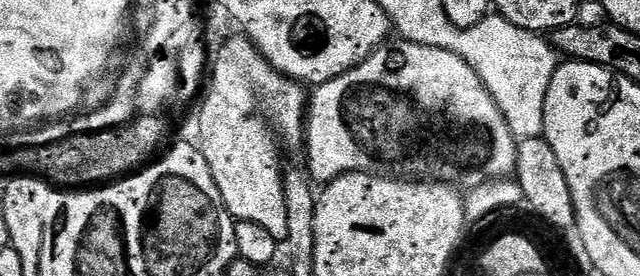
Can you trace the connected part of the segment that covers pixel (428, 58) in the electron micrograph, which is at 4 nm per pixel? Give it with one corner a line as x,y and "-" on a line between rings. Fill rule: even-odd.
396,42
378,47
368,59
365,59
355,69
320,84
314,90
317,91
314,95
312,92
307,103
307,122
303,127
303,143
309,146
308,174
318,184
321,182
321,185
332,183
340,175
383,175
396,177
402,181
432,181
442,185
452,185
458,189
472,189
484,183
491,183
495,179
510,178
517,169
519,140
507,125
495,97
491,97
487,85
483,85
479,73
475,73
475,69
471,69
471,65
467,65
467,61
463,61
463,57
450,51
419,45
418,43

